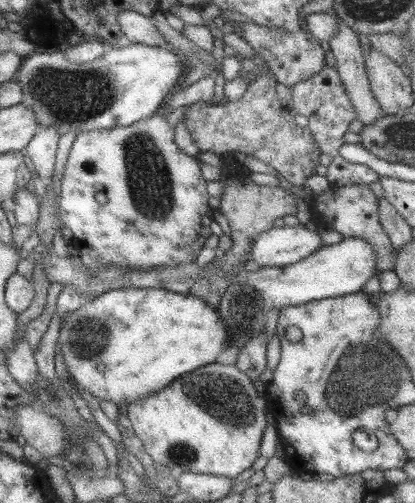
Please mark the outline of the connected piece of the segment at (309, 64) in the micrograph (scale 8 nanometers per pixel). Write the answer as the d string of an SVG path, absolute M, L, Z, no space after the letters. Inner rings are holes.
M247 23L241 25L241 37L267 63L267 67L273 72L277 83L281 83L287 88L293 88L293 85L298 81L303 81L303 79L317 74L318 71L323 69L323 65L326 65L325 52L321 49L317 40L308 31L302 29L293 33L286 30L277 32L265 26Z

